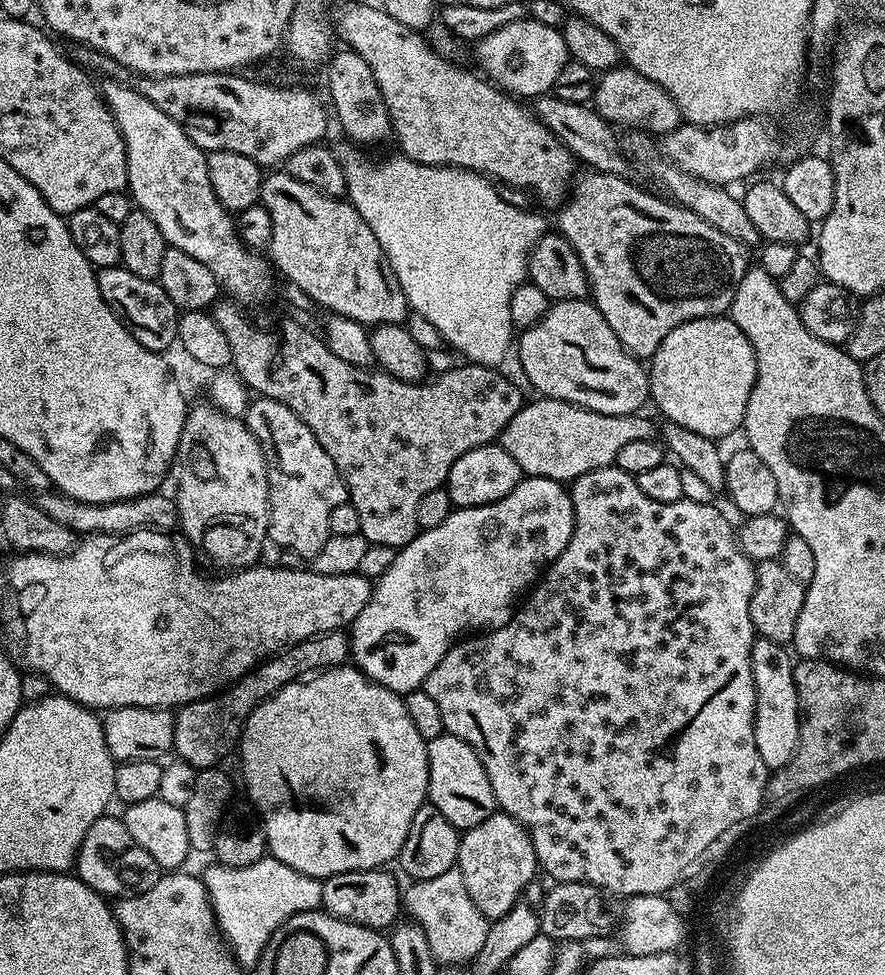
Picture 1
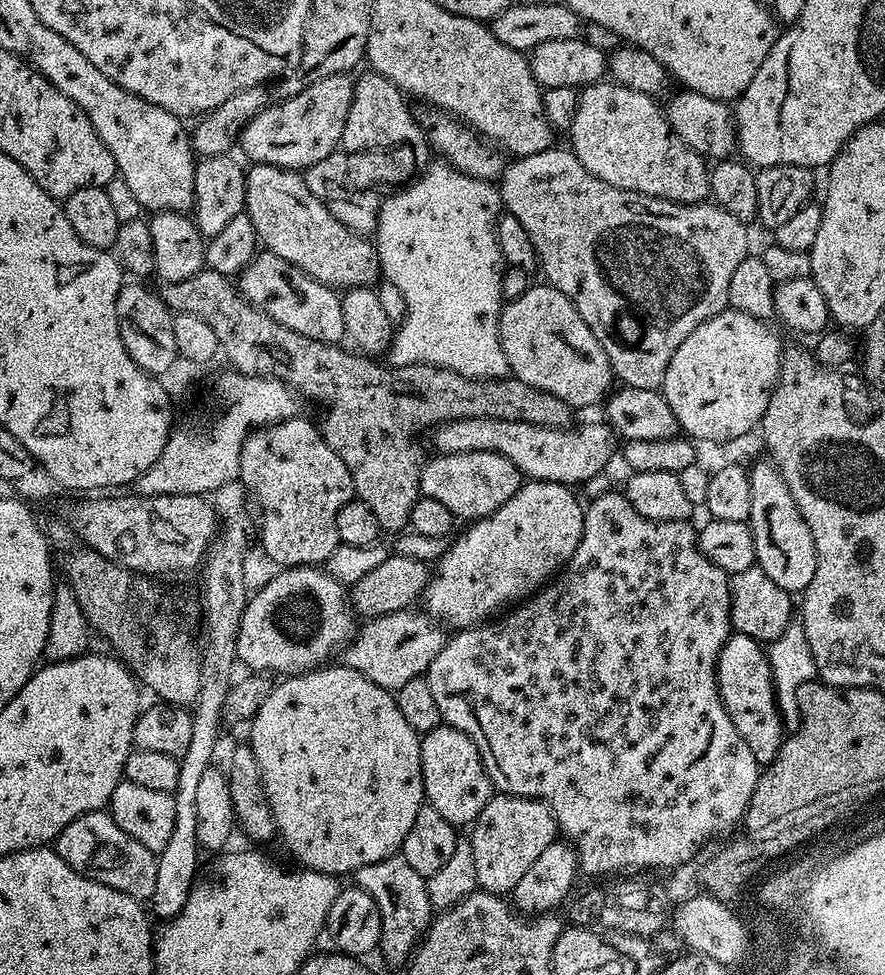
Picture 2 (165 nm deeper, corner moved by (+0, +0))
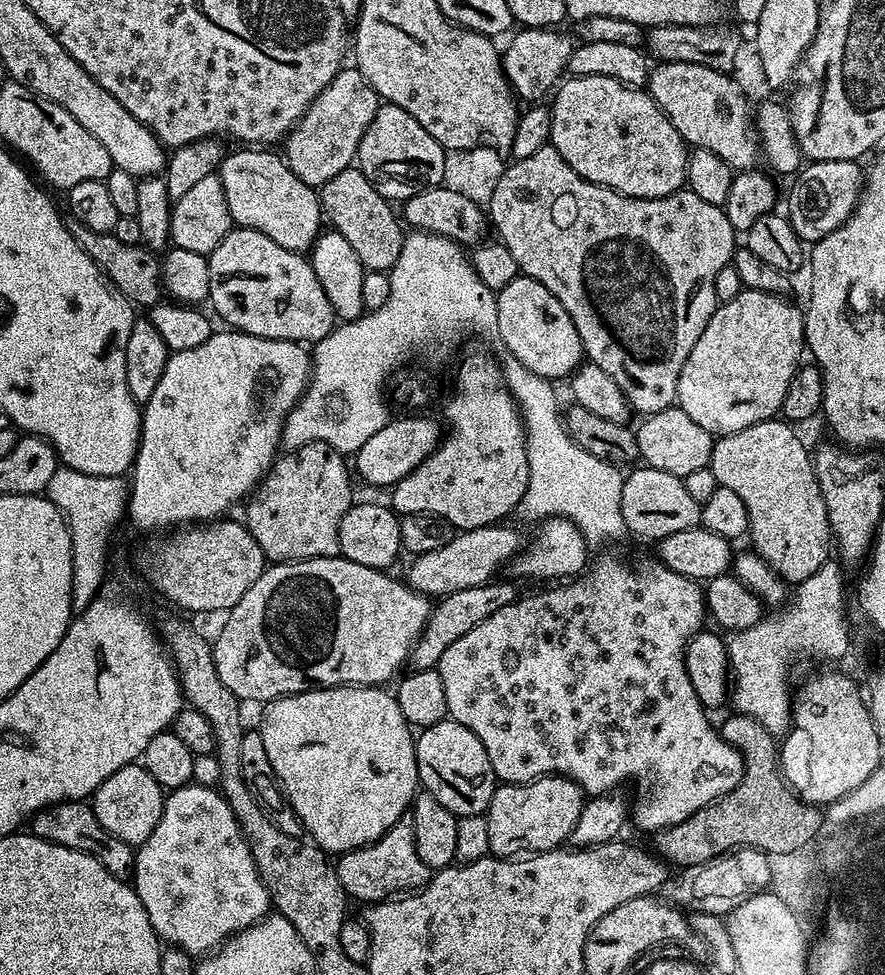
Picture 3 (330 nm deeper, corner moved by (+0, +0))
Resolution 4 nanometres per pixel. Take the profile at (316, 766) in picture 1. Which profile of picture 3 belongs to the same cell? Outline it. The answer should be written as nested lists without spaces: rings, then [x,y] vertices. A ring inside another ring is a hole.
[[[387,687],[312,688],[308,692],[295,692],[292,696],[281,696],[280,699],[271,701],[265,708],[268,709],[265,710],[264,717],[258,724],[258,730],[262,734],[262,743],[266,745],[266,758],[270,758],[272,772],[276,775],[289,806],[302,822],[307,839],[317,848],[321,848],[325,854],[349,852],[374,843],[378,838],[382,838],[382,834],[386,834],[386,830],[390,830],[390,826],[405,819],[406,813],[411,809],[416,793],[421,787],[418,762],[416,761],[416,736],[412,725],[406,722],[406,718],[402,718],[402,710],[398,710],[396,697]]]

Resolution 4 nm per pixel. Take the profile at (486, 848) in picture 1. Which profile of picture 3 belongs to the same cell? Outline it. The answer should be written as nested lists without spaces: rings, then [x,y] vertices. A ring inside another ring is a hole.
[[[540,776],[525,784],[497,783],[486,813],[486,826],[490,829],[489,853],[501,858],[520,858],[525,854],[550,852],[553,848],[561,847],[571,837],[574,822],[578,822],[578,814],[585,799],[585,793],[581,792],[580,785],[575,784],[573,780],[567,780],[564,776]]]

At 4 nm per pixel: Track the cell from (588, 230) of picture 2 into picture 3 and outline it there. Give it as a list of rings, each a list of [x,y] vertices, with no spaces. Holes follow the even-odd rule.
[[[546,147],[537,150],[536,153],[530,154],[530,158],[522,158],[521,160],[509,163],[505,167],[504,173],[498,181],[498,186],[494,189],[493,197],[490,198],[486,205],[487,215],[490,217],[491,227],[497,232],[499,243],[506,246],[506,250],[510,250],[510,254],[514,254],[514,262],[518,262],[520,272],[523,275],[534,278],[538,282],[542,282],[542,286],[546,286],[546,290],[550,290],[550,294],[554,294],[554,298],[558,298],[558,302],[562,302],[562,310],[566,310],[566,314],[570,314],[570,322],[574,322],[574,330],[578,334],[578,338],[584,347],[584,355],[589,361],[598,366],[602,366],[602,370],[606,370],[606,374],[610,374],[610,378],[614,378],[614,382],[618,386],[618,390],[622,390],[622,394],[628,400],[629,409],[633,413],[651,414],[658,410],[666,410],[676,404],[676,391],[678,390],[678,374],[682,374],[682,366],[686,366],[686,358],[690,358],[690,350],[694,350],[694,342],[698,342],[698,338],[702,338],[702,330],[706,330],[706,322],[710,322],[710,318],[714,315],[718,307],[718,301],[714,294],[714,278],[718,278],[718,270],[722,270],[728,264],[733,263],[738,247],[738,233],[730,226],[730,218],[726,218],[723,207],[719,204],[711,204],[705,202],[703,198],[698,198],[698,194],[687,190],[681,190],[663,196],[662,198],[634,198],[633,196],[621,196],[620,193],[603,188],[601,184],[592,184],[588,180],[582,179],[578,173],[562,158],[562,154],[558,154],[558,150],[554,147]]]

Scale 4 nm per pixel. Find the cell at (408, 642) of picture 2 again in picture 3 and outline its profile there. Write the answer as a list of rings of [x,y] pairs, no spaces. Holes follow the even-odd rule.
[[[493,578],[482,586],[470,586],[470,590],[454,590],[454,594],[439,597],[432,604],[432,613],[428,615],[426,626],[412,648],[410,664],[413,669],[436,668],[442,654],[446,654],[446,650],[452,643],[458,642],[458,638],[462,638],[462,634],[474,630],[474,626],[478,626],[478,622],[486,622],[486,618],[490,618],[490,614],[498,614],[498,610],[502,610],[502,606],[510,606],[516,601],[518,591],[516,592],[515,586],[511,584],[513,581],[500,579]]]

